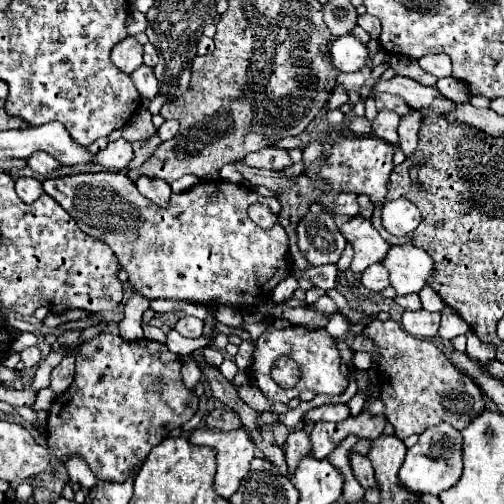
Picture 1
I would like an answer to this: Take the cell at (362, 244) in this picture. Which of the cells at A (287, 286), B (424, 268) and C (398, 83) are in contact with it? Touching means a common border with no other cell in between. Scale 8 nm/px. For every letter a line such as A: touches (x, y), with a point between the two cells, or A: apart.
A: apart
B: touches (386, 254)
C: apart

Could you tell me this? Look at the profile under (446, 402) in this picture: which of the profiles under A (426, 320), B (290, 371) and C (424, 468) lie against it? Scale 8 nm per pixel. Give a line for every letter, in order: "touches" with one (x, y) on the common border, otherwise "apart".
A: touches (412, 334)
B: apart
C: touches (438, 424)

